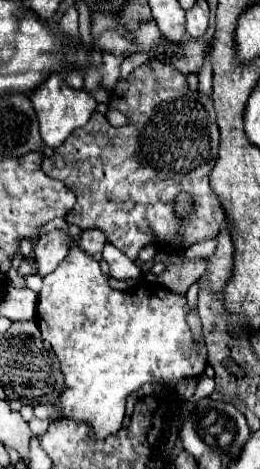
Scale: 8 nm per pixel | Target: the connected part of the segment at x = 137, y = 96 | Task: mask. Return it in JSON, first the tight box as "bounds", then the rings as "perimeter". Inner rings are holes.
{"bounds":[43,60,225,260],"perimeter":[[[147,60],[127,78],[117,82],[117,88],[111,92],[109,106],[123,112],[129,118],[129,124],[123,128],[113,128],[103,114],[95,112],[85,126],[75,128],[75,132],[55,148],[51,158],[43,160],[43,172],[55,180],[61,180],[77,196],[77,204],[65,216],[65,220],[81,230],[103,230],[109,242],[123,250],[131,260],[135,260],[139,250],[149,244],[165,246],[167,242],[181,242],[183,246],[191,246],[197,240],[213,238],[225,224],[225,210],[209,186],[209,174],[215,166],[219,150],[219,128],[211,98],[199,90],[189,90],[187,76],[173,66]],[[181,190],[189,192],[195,200],[195,212],[191,218],[187,218],[187,222],[177,218],[173,212],[173,200]]]}

